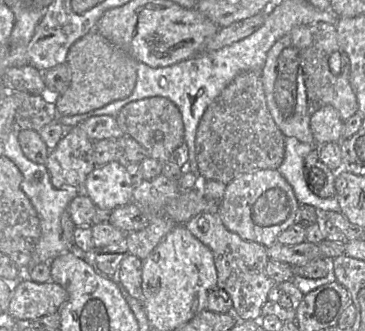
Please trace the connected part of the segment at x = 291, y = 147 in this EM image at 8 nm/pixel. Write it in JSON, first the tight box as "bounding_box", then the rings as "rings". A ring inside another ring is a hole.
{"bounding_box":[277,137,340,212],"rings":[[[294,137],[285,138],[285,154],[277,171],[292,187],[299,204],[306,204],[321,211],[340,212],[336,197],[321,198],[315,195],[307,185],[304,176],[306,156],[317,147],[315,144],[303,143]]]}

